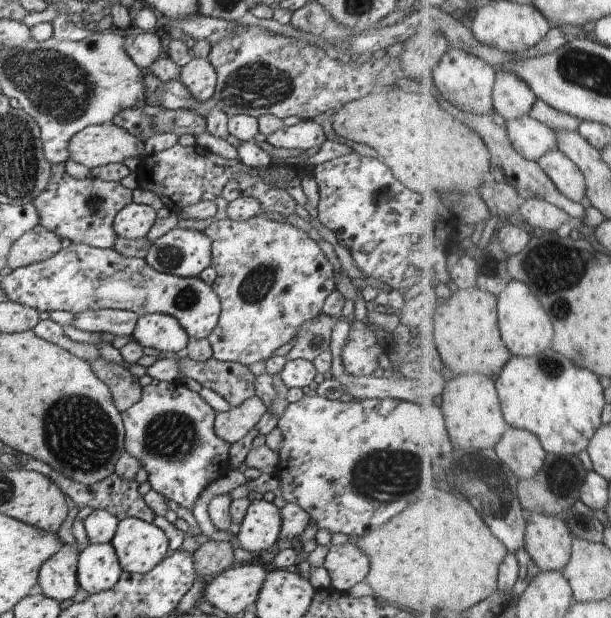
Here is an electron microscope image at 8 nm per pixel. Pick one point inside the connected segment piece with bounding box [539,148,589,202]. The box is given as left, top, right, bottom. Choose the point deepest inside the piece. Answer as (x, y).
(568, 174)

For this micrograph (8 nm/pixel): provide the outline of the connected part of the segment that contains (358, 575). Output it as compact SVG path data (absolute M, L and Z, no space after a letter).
M347 542L329 547L323 567L328 571L330 588L346 593L368 574L369 558L355 544Z

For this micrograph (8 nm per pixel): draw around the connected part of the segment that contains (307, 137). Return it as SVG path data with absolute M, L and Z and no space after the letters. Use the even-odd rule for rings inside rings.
M301 121L295 126L284 125L280 130L267 136L266 146L302 150L306 153L325 141L324 131L314 121Z

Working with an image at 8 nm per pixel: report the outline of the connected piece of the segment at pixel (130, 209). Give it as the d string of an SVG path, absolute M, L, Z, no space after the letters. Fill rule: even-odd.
M130 203L115 216L113 227L119 237L144 238L156 220L157 212L151 206Z

